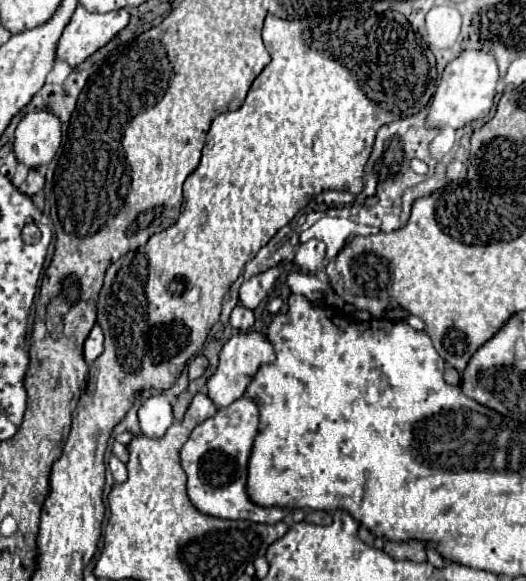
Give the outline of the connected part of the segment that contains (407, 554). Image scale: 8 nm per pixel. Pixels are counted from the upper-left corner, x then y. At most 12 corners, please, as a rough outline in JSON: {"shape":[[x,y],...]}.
{"shape":[[387,541],[383,551],[401,561],[427,561],[419,541]]}

